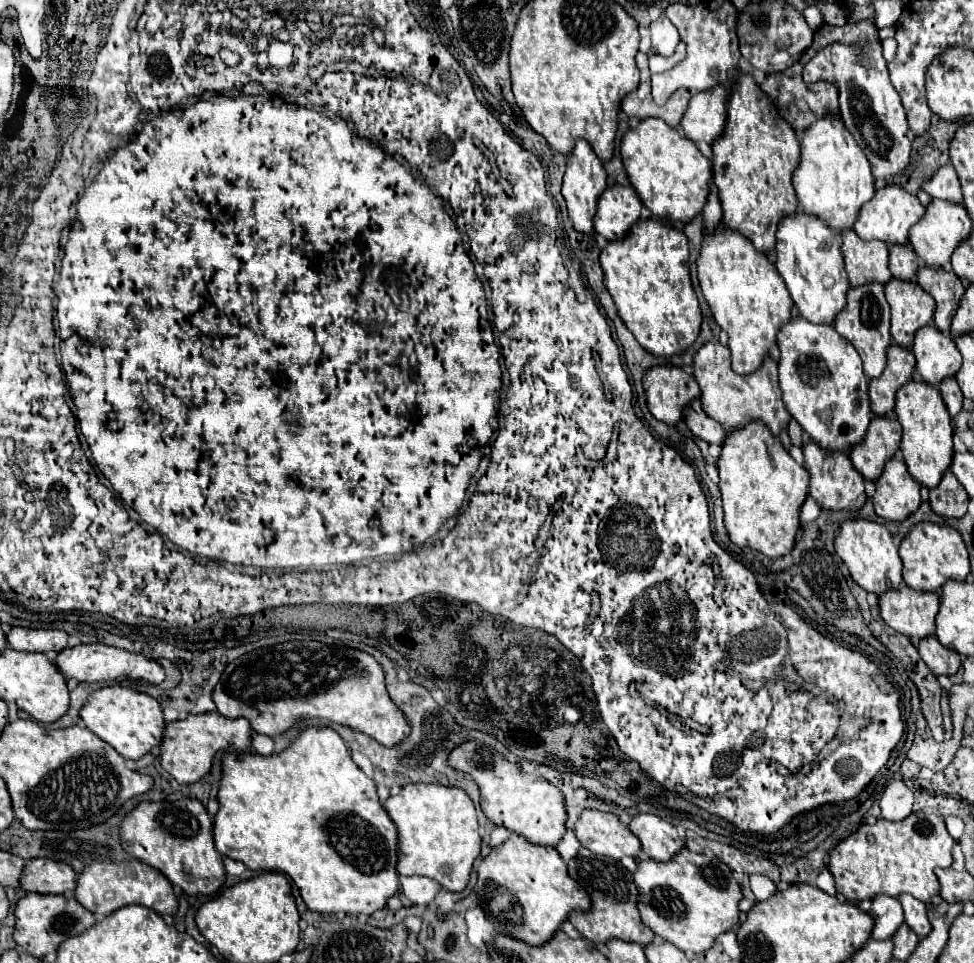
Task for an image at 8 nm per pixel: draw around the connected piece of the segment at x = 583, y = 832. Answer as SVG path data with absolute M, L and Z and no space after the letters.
M584 810L578 818L574 832L580 844L594 854L602 854L608 858L638 858L642 852L640 840L628 830L626 824L620 822L616 814L600 812L600 810Z

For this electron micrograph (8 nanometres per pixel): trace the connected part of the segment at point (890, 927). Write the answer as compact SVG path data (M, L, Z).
M876 896L872 900L870 916L874 916L876 922L872 930L874 940L892 938L892 934L904 924L904 910L900 906L900 900L892 896Z

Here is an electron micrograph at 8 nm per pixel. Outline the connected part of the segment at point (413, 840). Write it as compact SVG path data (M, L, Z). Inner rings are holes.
M406 784L396 796L390 796L384 802L384 808L400 836L398 874L426 876L440 882L450 892L462 892L482 848L472 798L460 788L446 788L440 784Z

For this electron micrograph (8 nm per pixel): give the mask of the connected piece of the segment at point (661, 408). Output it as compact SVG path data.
M654 366L648 370L644 376L644 390L648 410L656 420L668 426L684 422L688 402L700 398L700 386L694 382L694 376L676 366Z

